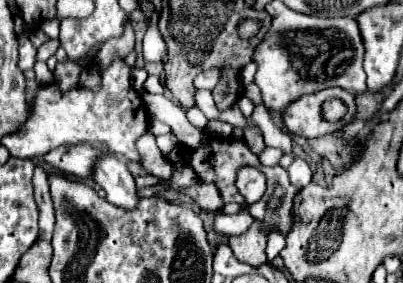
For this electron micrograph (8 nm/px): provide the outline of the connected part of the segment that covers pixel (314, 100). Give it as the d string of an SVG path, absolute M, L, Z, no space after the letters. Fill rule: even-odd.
M334 87L334 89L324 89L318 93L312 93L308 97L300 97L300 101L292 101L292 105L288 105L288 109L284 109L282 121L288 129L288 133L312 139L312 137L322 137L326 133L332 133L332 131L340 129L342 125L350 123L354 117L354 109L356 109L354 97L350 93L346 93L344 89ZM334 97L342 99L344 105L348 107L346 117L340 119L338 123L330 123L320 115L322 105Z

